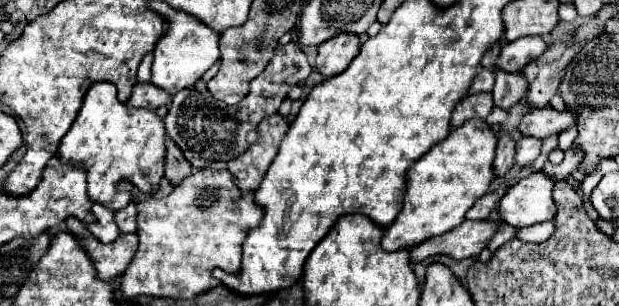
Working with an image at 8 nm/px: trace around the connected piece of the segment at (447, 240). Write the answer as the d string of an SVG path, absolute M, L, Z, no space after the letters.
M463 220L461 226L441 234L433 236L419 246L411 248L413 262L421 262L433 254L449 254L455 260L463 260L469 256L479 256L483 248L489 246L491 238L499 232L503 226L503 220Z

